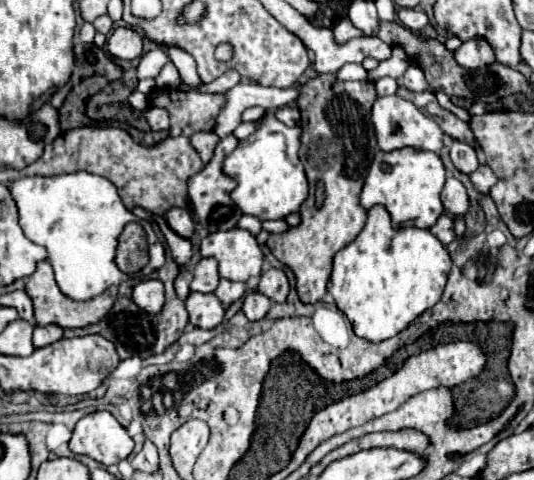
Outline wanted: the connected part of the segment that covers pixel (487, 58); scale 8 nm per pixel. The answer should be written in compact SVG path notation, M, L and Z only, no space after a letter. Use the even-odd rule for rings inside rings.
M469 40L461 44L461 48L455 50L455 60L459 66L467 70L475 70L481 66L493 64L495 54L493 54L493 48L485 40Z

